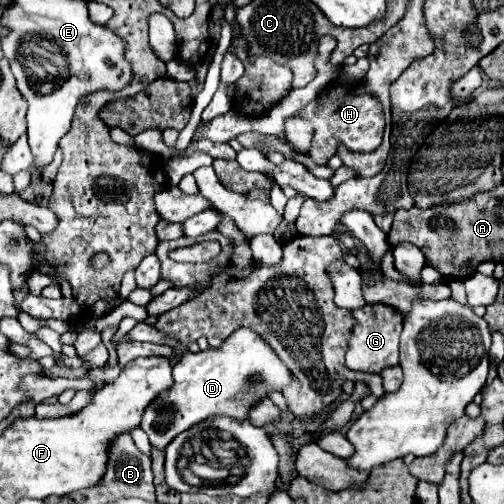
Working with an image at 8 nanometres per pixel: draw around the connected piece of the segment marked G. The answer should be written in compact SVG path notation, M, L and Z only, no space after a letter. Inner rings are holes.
M365 304L353 310L357 324L353 326L347 350L347 366L359 372L381 372L387 366L399 364L399 334L403 328L403 316L385 304Z

